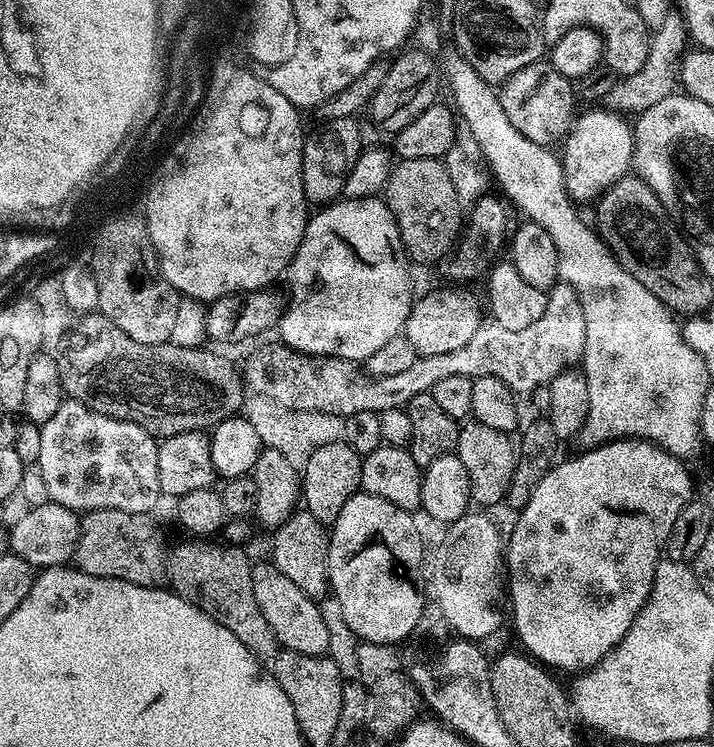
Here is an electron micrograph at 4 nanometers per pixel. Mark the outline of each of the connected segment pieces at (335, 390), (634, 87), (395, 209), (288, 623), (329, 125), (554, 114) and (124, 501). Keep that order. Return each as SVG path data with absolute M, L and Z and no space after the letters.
M557 282L546 294L548 305L538 318L538 322L530 322L523 330L506 330L506 326L498 326L495 322L485 323L462 346L459 350L450 350L447 354L430 354L416 359L414 366L402 370L402 374L393 376L378 376L365 378L362 368L355 360L343 360L337 356L308 356L289 348L283 342L276 344L264 344L248 361L242 364L242 379L249 393L265 396L278 406L286 406L290 410L306 410L307 412L321 412L322 414L334 414L338 417L346 417L350 414L362 414L363 412L382 413L386 410L404 408L414 398L423 392L431 392L432 387L441 378L451 378L453 374L463 376L493 376L502 382L510 391L517 394L530 394L535 388L543 388L551 384L552 379L559 372L571 369L579 365L584 359L584 343L586 342L586 318L582 318L582 306L578 302L578 294L570 285Z
M670 10L663 19L661 28L651 33L650 54L646 54L646 62L642 65L642 70L629 76L619 77L614 90L610 90L606 101L607 111L639 114L650 110L650 106L662 102L662 98L673 95L678 88L680 61L684 59L689 44L688 25L685 24L683 15L679 11Z
M434 158L400 160L393 167L382 193L413 265L432 264L442 259L451 248L453 251L462 232L462 209L450 183L449 165L444 163L443 159Z
M271 562L253 563L252 581L258 610L262 610L262 618L266 618L270 630L274 630L281 649L311 656L323 656L327 653L326 622L321 605L313 597L298 590L298 586L294 586L294 582L290 582L290 578L286 578L286 574L282 574L282 570L278 570Z
M353 117L324 120L304 138L302 154L302 186L309 205L327 206L344 196L346 178L360 157L359 123Z
M547 59L530 62L530 66L522 66L522 70L508 76L500 86L498 98L506 118L513 123L518 134L526 134L530 142L552 146L556 139L557 143L568 135L574 119L574 84L558 74L558 70Z
M65 399L53 418L41 425L41 453L38 465L51 503L75 512L94 509L127 513L154 512L162 498L158 482L157 439L125 420L90 411L76 400Z

